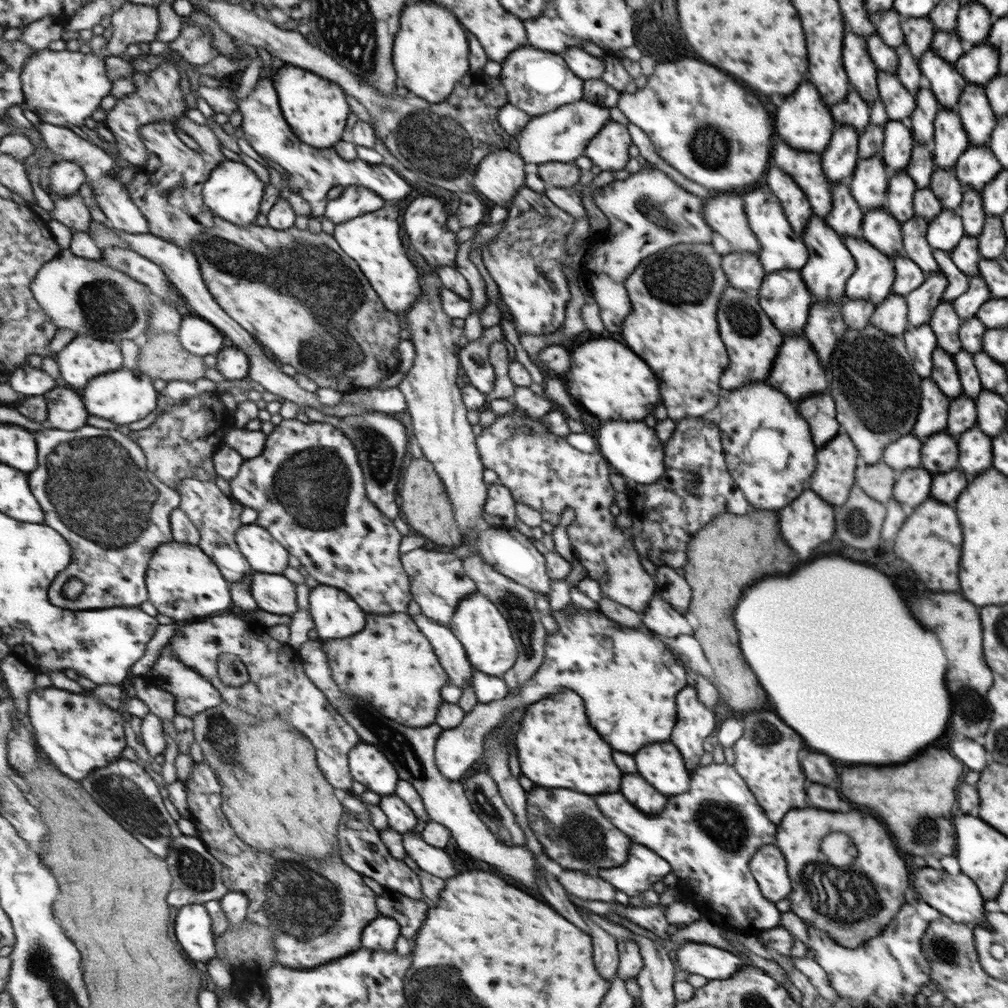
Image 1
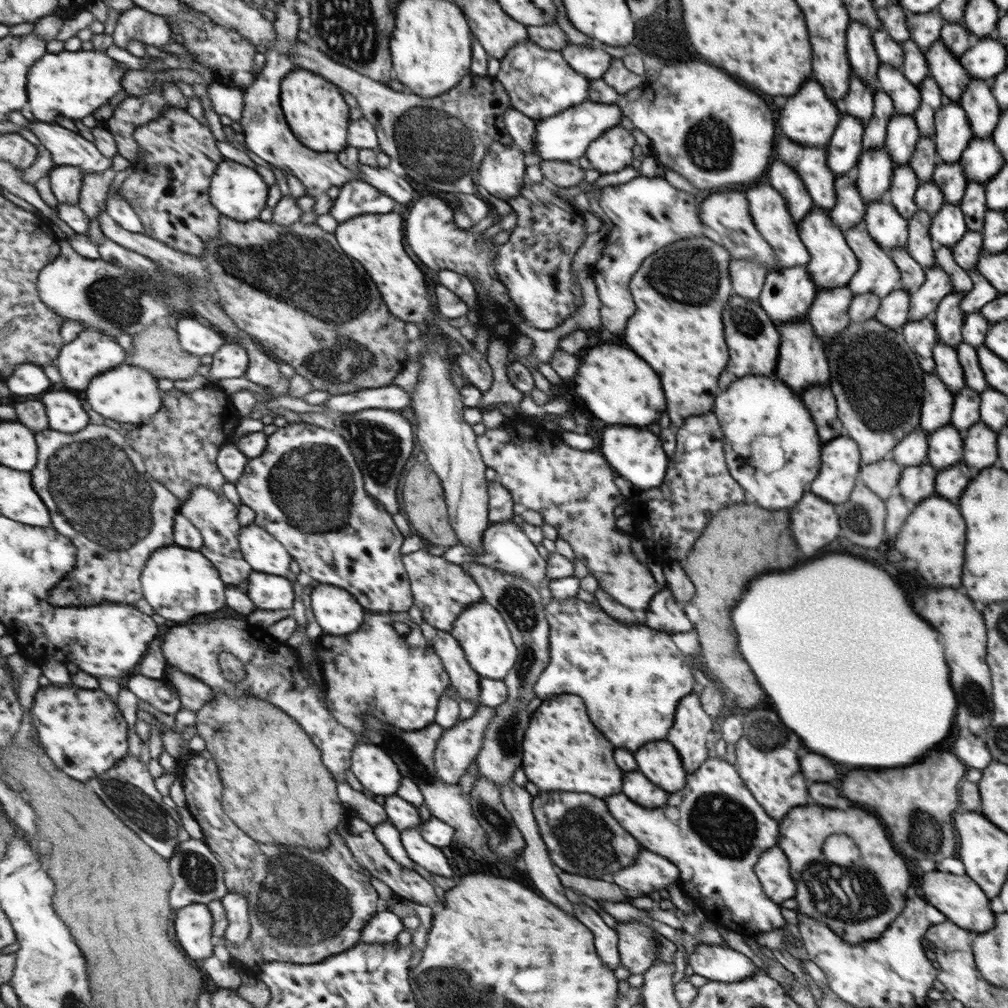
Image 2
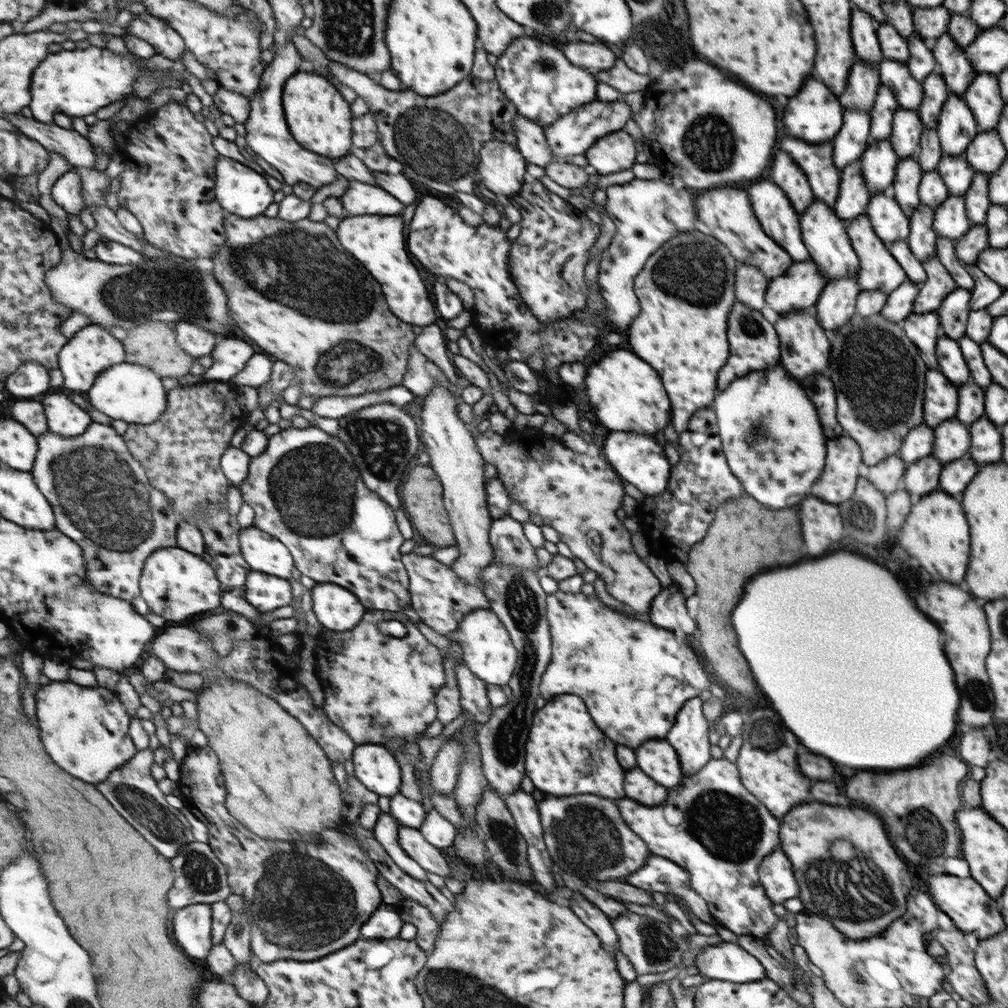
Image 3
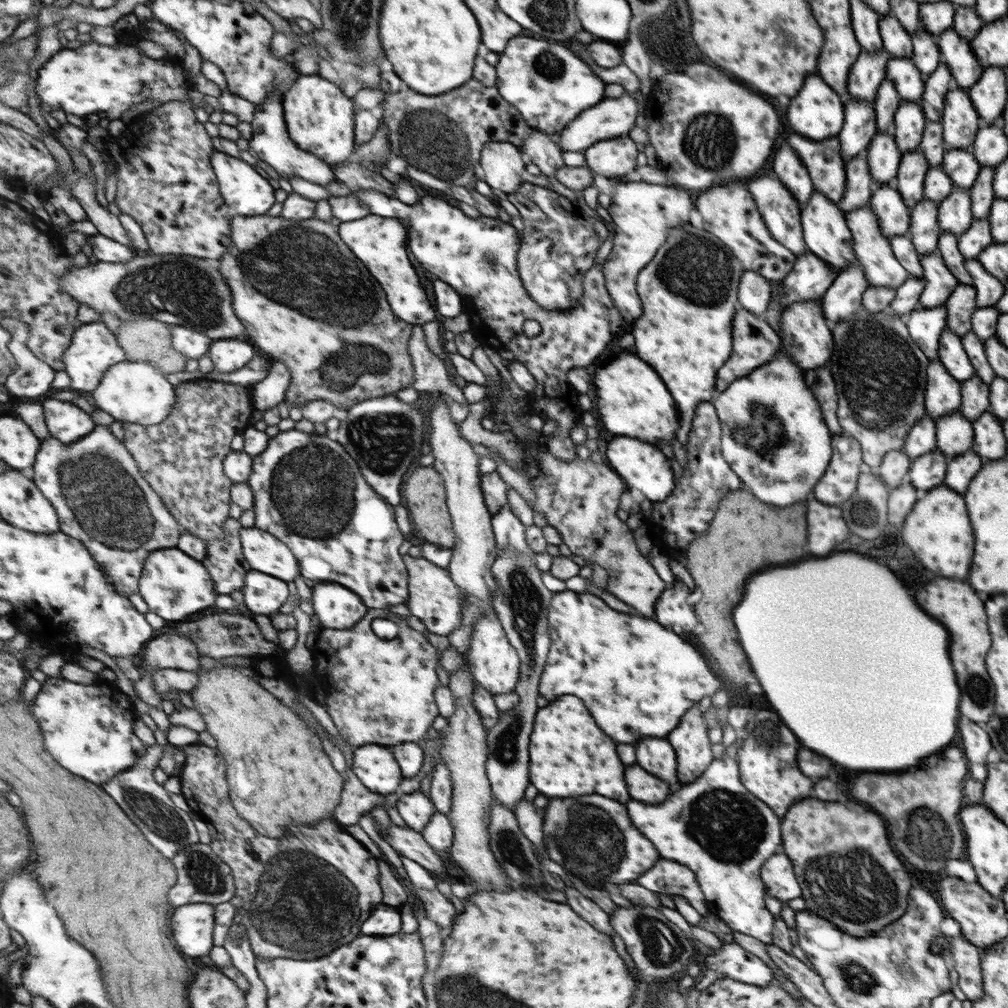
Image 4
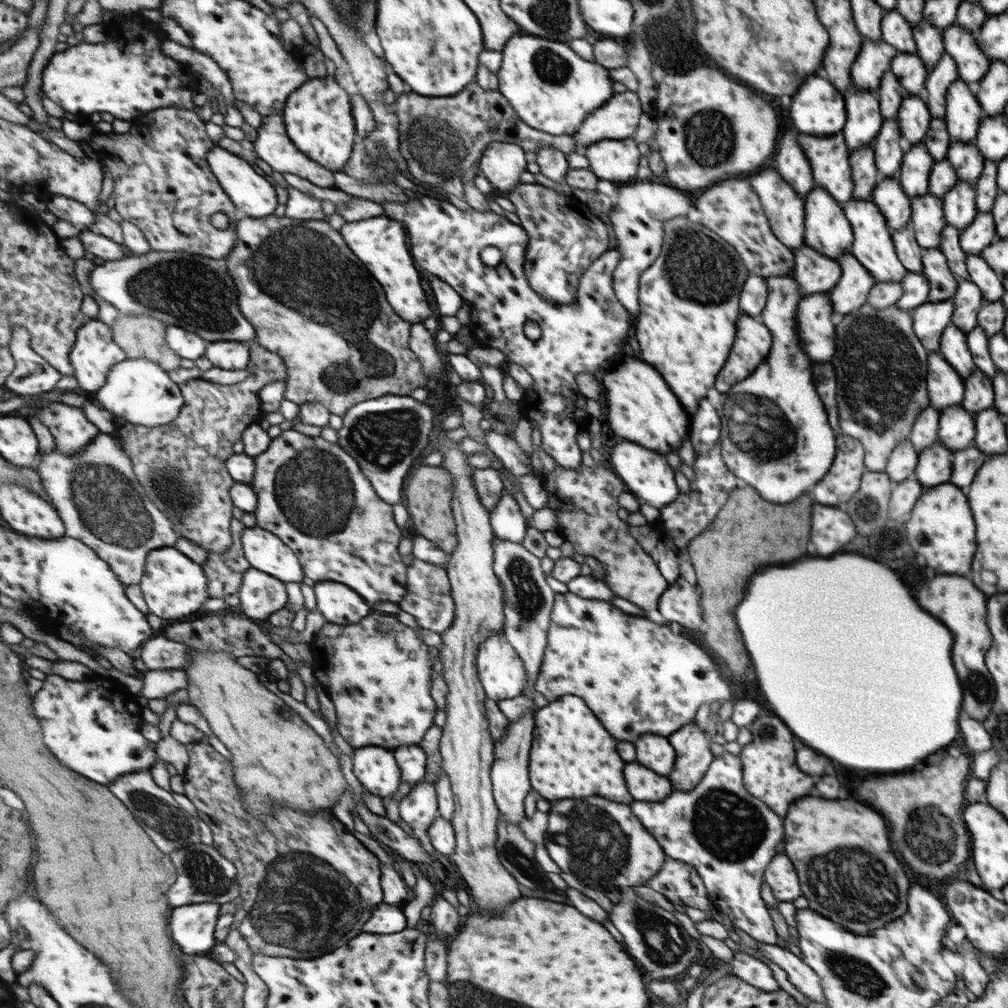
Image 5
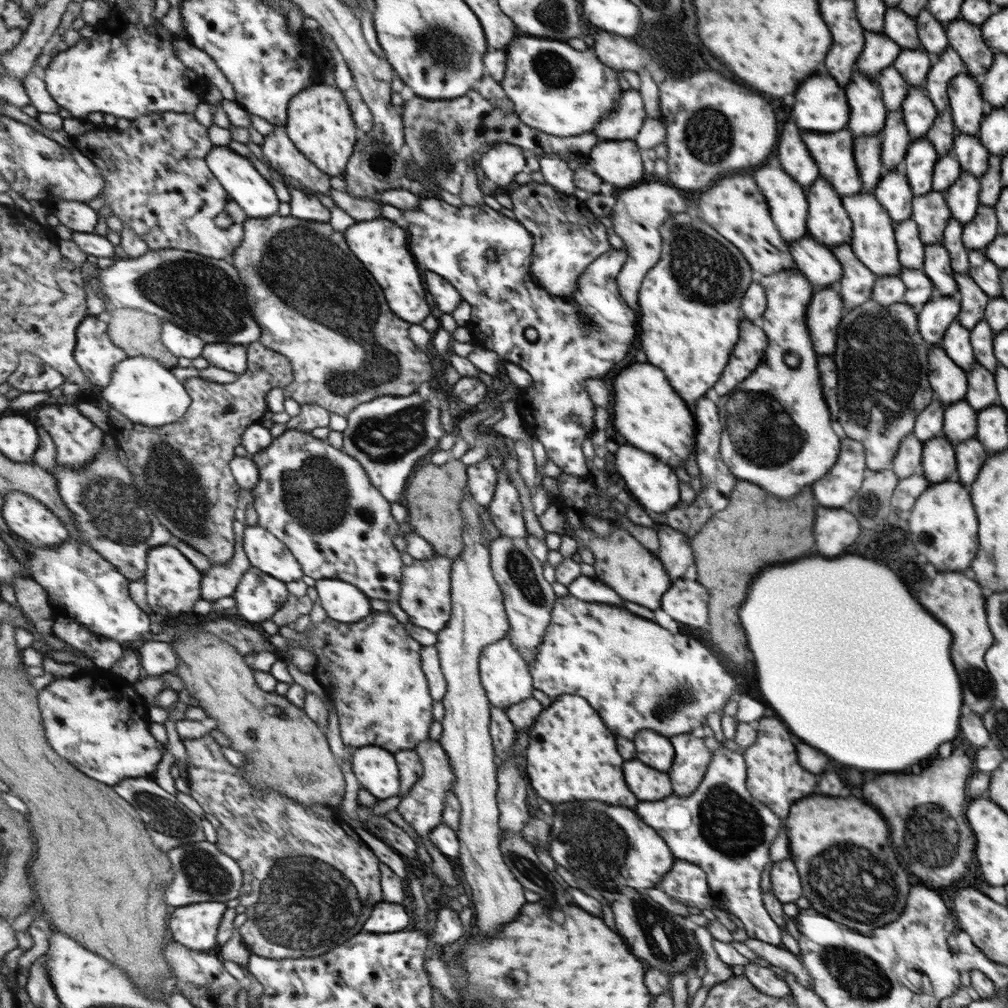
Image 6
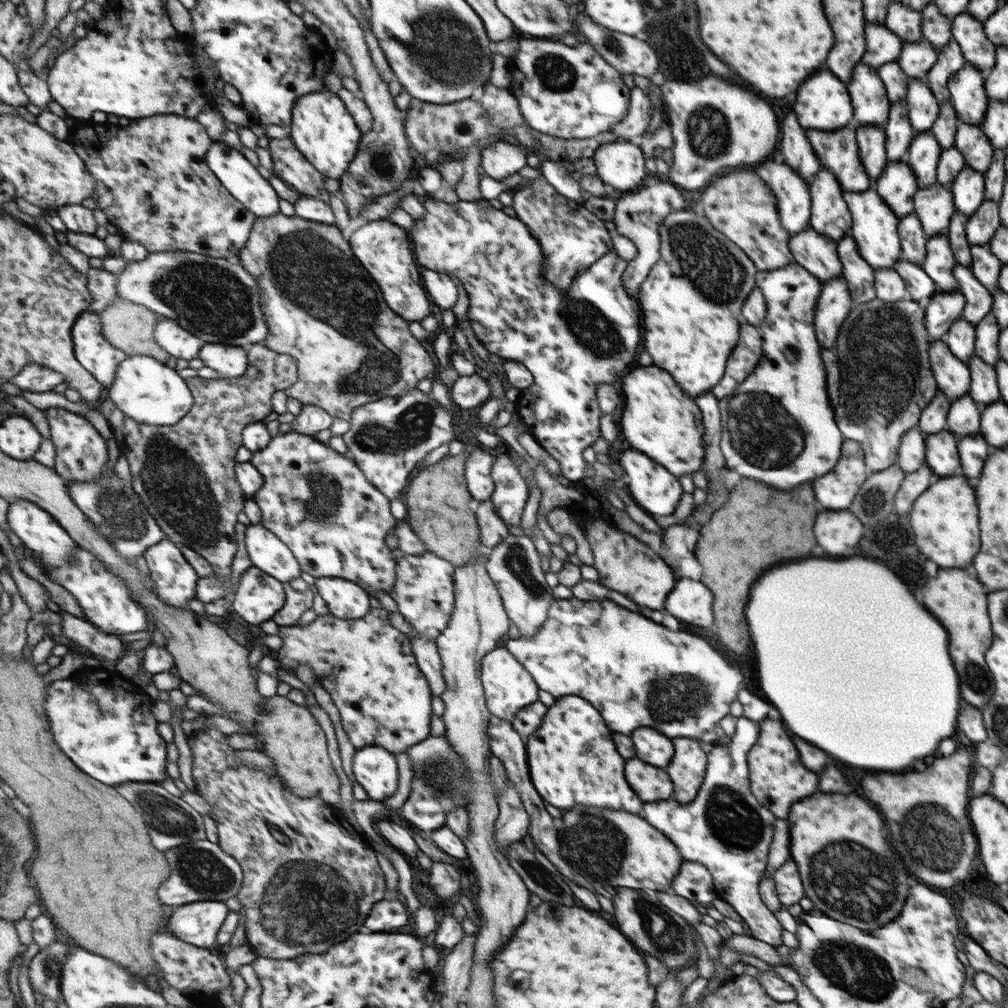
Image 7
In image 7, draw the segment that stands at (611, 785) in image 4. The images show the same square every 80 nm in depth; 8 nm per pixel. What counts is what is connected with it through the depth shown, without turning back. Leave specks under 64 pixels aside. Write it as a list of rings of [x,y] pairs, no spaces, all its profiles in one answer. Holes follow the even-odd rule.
[[[567,695],[555,699],[539,730],[529,738],[531,776],[543,800],[565,811],[575,804],[625,810],[637,814],[641,800],[623,780],[623,758],[615,752],[609,730],[599,712],[583,697]]]

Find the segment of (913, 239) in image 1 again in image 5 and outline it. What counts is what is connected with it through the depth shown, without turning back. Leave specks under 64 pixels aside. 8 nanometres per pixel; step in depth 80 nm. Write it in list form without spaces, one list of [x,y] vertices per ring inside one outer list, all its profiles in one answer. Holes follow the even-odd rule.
[[[916,195],[910,200],[910,221],[915,240],[922,250],[938,248],[941,230],[946,225],[938,196]]]

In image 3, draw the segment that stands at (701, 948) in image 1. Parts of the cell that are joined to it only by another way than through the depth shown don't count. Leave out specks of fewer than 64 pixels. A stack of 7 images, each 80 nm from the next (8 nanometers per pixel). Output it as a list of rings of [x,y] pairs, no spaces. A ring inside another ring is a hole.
[[[721,942],[700,949],[694,958],[698,974],[708,979],[751,983],[766,978],[757,958],[738,944]]]

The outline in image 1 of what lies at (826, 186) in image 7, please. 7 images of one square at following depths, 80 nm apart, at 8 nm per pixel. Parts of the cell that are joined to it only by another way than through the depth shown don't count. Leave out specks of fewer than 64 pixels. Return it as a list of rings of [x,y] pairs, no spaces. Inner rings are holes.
[[[811,215],[805,223],[802,232],[802,243],[809,249],[807,262],[799,269],[803,284],[811,292],[813,303],[841,303],[845,302],[846,282],[850,279],[855,264],[845,239],[839,236],[823,218]]]

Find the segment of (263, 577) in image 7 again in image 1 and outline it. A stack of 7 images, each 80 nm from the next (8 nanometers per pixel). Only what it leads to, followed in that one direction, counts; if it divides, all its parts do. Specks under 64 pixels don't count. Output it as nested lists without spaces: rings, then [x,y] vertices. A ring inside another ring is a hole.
[[[255,572],[250,589],[260,608],[271,614],[292,615],[299,610],[297,584],[284,574]]]

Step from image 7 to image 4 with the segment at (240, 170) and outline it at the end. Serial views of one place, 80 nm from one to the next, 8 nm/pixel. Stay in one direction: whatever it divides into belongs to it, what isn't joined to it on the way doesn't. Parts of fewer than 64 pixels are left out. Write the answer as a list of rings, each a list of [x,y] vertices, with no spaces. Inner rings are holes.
[[[217,150],[212,156],[212,164],[218,176],[222,195],[225,197],[228,206],[233,209],[234,214],[246,217],[263,216],[267,215],[271,206],[277,204],[275,202],[276,189],[269,184],[268,178],[263,178],[255,170],[253,165],[247,164],[239,157],[235,158]]]

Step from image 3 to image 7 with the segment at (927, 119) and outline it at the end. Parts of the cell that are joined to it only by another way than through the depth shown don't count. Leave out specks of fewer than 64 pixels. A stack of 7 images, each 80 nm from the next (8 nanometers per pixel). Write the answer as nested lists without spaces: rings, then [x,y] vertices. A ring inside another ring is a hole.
[[[952,38],[937,51],[937,59],[926,72],[924,81],[940,106],[943,101],[950,100],[949,80],[967,62]]]

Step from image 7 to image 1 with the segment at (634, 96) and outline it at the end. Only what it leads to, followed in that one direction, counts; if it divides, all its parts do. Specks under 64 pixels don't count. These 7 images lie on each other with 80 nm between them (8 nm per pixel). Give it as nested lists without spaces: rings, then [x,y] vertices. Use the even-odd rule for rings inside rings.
[[[581,99],[565,104],[553,112],[532,117],[526,129],[514,137],[511,150],[521,153],[527,163],[536,165],[572,162],[584,153],[583,148],[588,146],[590,139],[597,135],[607,122],[610,122],[608,108]]]

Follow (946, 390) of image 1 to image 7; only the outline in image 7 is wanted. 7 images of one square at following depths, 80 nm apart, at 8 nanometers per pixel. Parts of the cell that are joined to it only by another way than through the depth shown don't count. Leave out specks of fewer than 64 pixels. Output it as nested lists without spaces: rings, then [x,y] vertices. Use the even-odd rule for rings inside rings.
[[[955,320],[943,336],[943,342],[962,361],[969,361],[975,354],[976,325],[965,320]]]

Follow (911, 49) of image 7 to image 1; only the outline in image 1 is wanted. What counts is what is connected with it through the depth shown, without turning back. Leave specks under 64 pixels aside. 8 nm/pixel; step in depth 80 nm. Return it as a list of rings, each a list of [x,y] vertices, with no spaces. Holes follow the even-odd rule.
[[[877,70],[876,79],[878,98],[885,105],[888,120],[909,126],[908,118],[916,105],[914,94],[901,84],[895,73]]]

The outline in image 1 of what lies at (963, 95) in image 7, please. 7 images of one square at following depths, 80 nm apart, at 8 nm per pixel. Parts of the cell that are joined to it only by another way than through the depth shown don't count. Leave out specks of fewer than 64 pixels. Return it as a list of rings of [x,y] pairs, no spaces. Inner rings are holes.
[[[939,108],[934,118],[934,145],[930,150],[935,169],[949,169],[968,147],[962,120],[952,109]]]

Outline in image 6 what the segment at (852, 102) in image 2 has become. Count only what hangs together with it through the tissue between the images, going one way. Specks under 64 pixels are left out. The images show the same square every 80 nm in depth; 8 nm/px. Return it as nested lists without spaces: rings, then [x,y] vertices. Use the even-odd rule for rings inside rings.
[[[866,32],[866,46],[858,57],[858,73],[876,80],[879,71],[892,64],[899,55],[900,46],[881,33]]]

